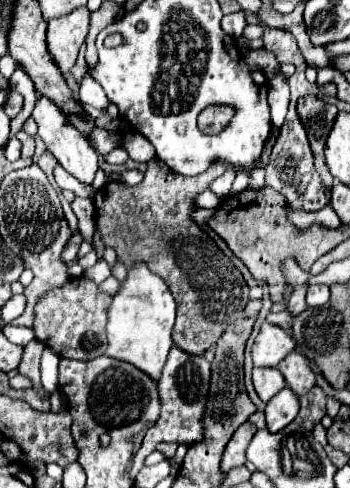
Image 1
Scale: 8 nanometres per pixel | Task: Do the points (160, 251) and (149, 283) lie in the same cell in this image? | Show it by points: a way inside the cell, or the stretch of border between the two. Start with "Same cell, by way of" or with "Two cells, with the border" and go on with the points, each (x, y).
Two cells, with the border (128, 270), (133, 267), (133, 264), (145, 263), (152, 273), (159, 275), (167, 283), (168, 289), (176, 300), (175, 325), (172, 331), (173, 345)

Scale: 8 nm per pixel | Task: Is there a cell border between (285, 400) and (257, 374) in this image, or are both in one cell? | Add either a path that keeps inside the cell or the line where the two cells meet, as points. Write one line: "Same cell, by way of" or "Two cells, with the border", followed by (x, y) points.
Two cells, with the border (265, 404), (276, 393), (279, 393), (287, 386)

